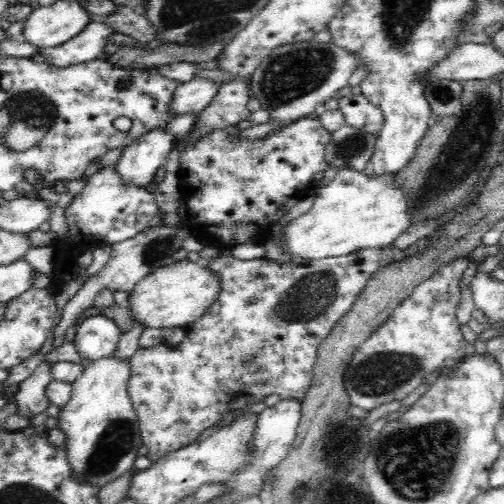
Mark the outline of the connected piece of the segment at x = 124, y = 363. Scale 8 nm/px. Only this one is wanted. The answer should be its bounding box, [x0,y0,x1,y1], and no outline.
[57,353,143,489]

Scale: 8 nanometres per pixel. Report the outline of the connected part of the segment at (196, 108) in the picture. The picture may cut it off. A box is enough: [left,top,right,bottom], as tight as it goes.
[172,77,219,116]

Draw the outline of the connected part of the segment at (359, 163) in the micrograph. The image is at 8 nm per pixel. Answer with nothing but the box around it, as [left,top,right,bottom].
[325,124,376,170]

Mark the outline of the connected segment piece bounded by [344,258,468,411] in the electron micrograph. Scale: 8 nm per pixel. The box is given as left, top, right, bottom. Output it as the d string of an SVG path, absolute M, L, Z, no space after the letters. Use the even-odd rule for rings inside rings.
M456 258L440 266L358 347L344 376L345 390L354 406L371 411L392 400L402 401L428 374L440 366L454 367L466 355L467 342L460 331L456 310L461 296L459 282L467 266L468 258Z

